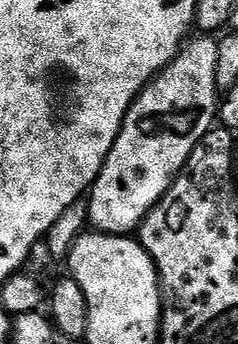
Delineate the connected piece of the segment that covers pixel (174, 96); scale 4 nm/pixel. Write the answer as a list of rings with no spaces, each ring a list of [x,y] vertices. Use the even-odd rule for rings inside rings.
[[[211,37],[199,38],[203,39],[192,38],[184,42],[169,66],[163,68],[144,87],[129,109],[121,133],[89,192],[89,223],[96,232],[130,236],[143,218],[161,202],[163,194],[171,188],[179,170],[185,165],[185,161],[189,161],[189,153],[193,153],[198,143],[216,126],[221,102],[221,92],[217,85],[219,44]]]

